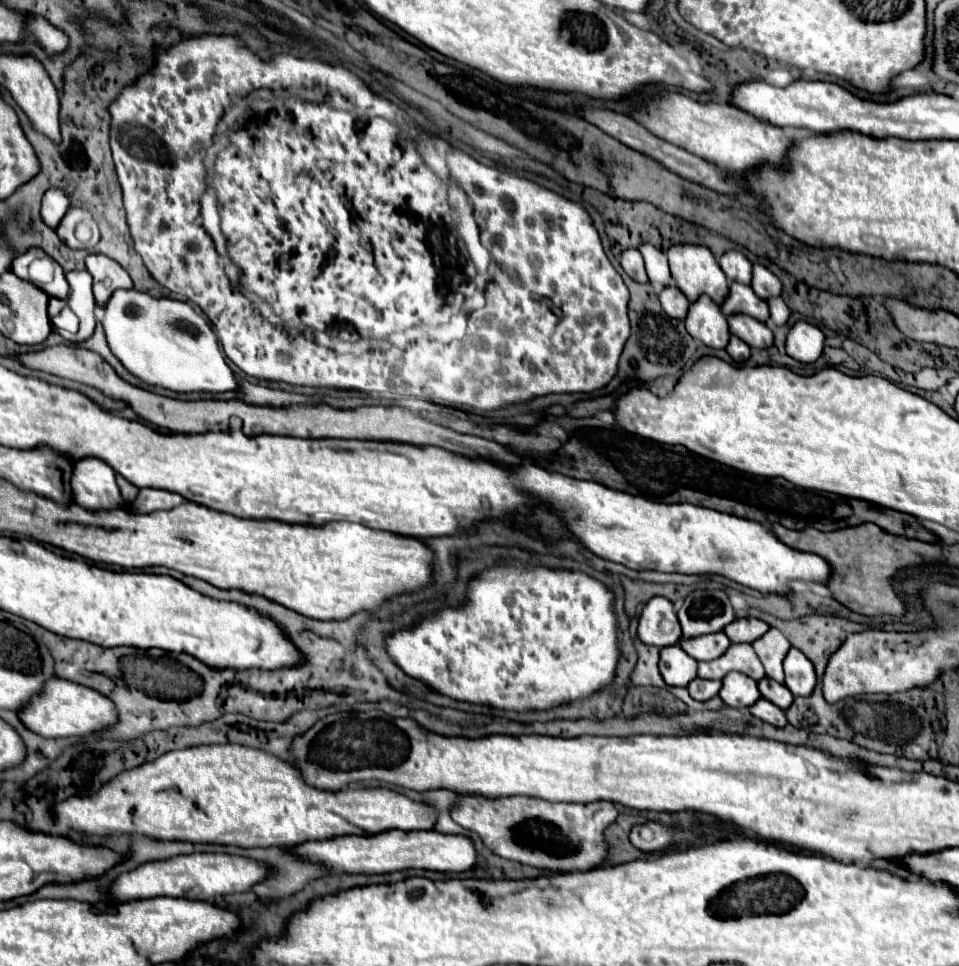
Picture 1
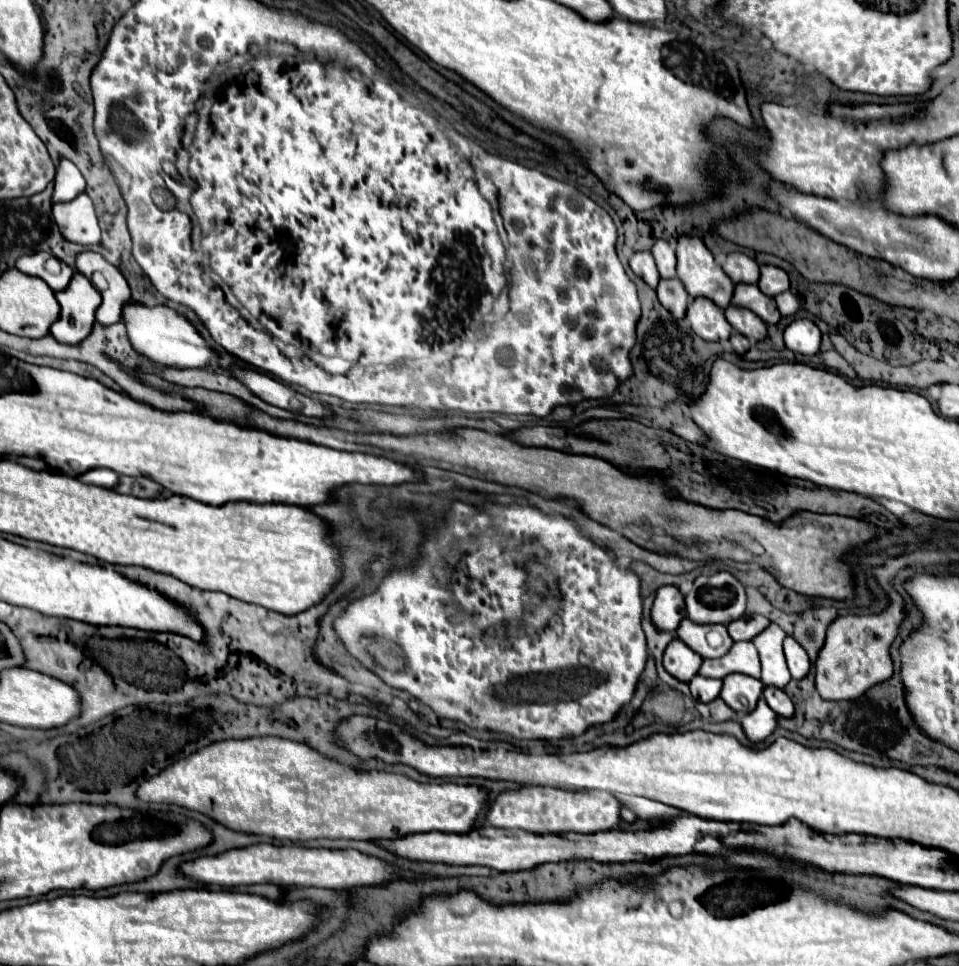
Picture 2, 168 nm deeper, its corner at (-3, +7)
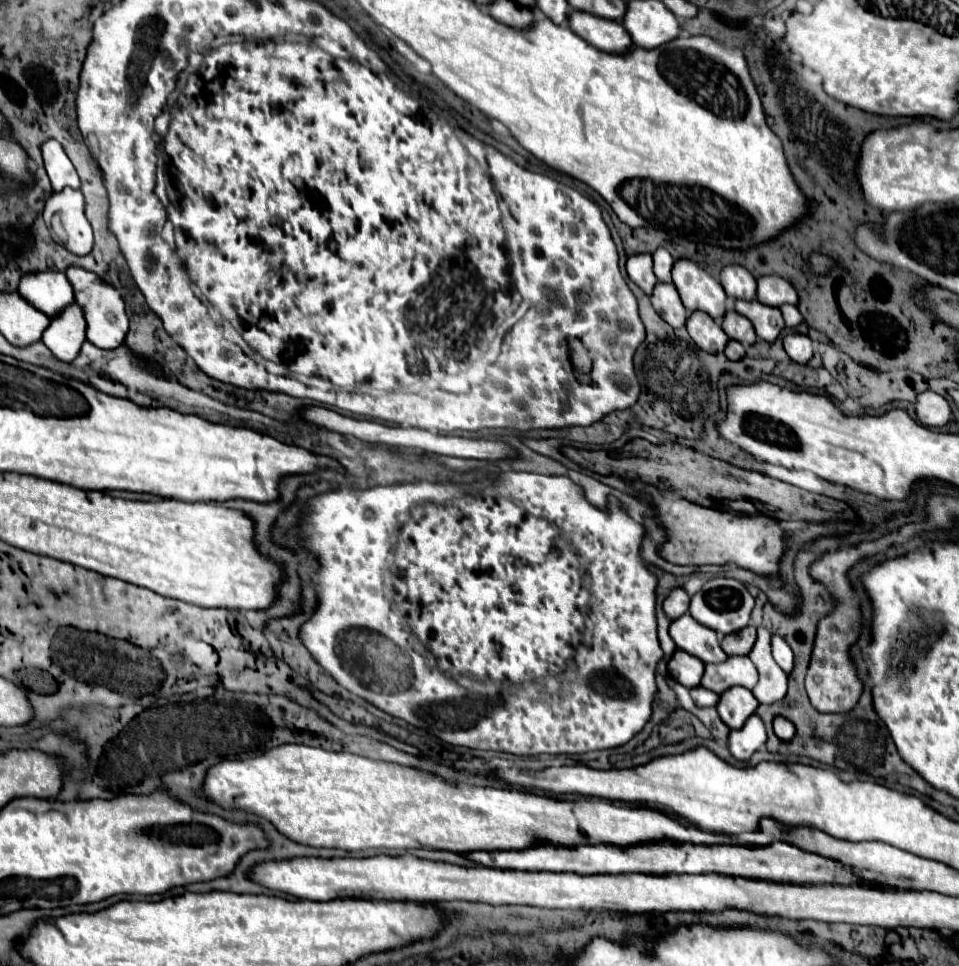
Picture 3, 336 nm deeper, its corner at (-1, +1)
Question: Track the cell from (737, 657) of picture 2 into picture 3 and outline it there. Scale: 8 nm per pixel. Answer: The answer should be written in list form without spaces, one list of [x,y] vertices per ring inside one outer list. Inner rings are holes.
[[[731,656],[721,664],[705,664],[705,674],[701,686],[717,694],[725,692],[731,686],[753,688],[757,682],[757,670],[749,656]]]

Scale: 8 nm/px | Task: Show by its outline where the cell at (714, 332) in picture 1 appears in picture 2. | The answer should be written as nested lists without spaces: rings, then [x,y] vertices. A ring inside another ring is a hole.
[[[707,298],[691,300],[691,304],[687,308],[687,320],[689,320],[693,332],[707,342],[727,340],[731,336],[731,330],[733,330],[725,320],[723,310],[717,308]]]

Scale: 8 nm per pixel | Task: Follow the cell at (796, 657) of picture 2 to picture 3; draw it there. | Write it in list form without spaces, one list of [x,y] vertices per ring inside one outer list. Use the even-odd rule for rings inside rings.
[[[773,636],[771,648],[773,648],[773,658],[775,658],[775,662],[783,668],[785,674],[791,674],[791,670],[793,670],[793,652],[791,652],[789,644],[787,644],[783,638]]]

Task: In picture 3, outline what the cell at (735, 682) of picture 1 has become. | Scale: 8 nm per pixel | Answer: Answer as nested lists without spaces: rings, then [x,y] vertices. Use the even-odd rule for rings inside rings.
[[[735,686],[721,694],[717,712],[729,728],[741,728],[747,722],[747,718],[757,710],[757,706],[759,702],[751,690],[743,686]]]

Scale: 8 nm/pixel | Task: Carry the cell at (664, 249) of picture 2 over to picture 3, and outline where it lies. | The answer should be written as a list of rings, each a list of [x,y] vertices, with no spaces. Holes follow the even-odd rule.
[[[657,248],[653,252],[653,270],[655,270],[655,276],[659,282],[671,282],[671,268],[675,264],[675,260],[671,258],[671,254],[665,250],[665,248]]]

